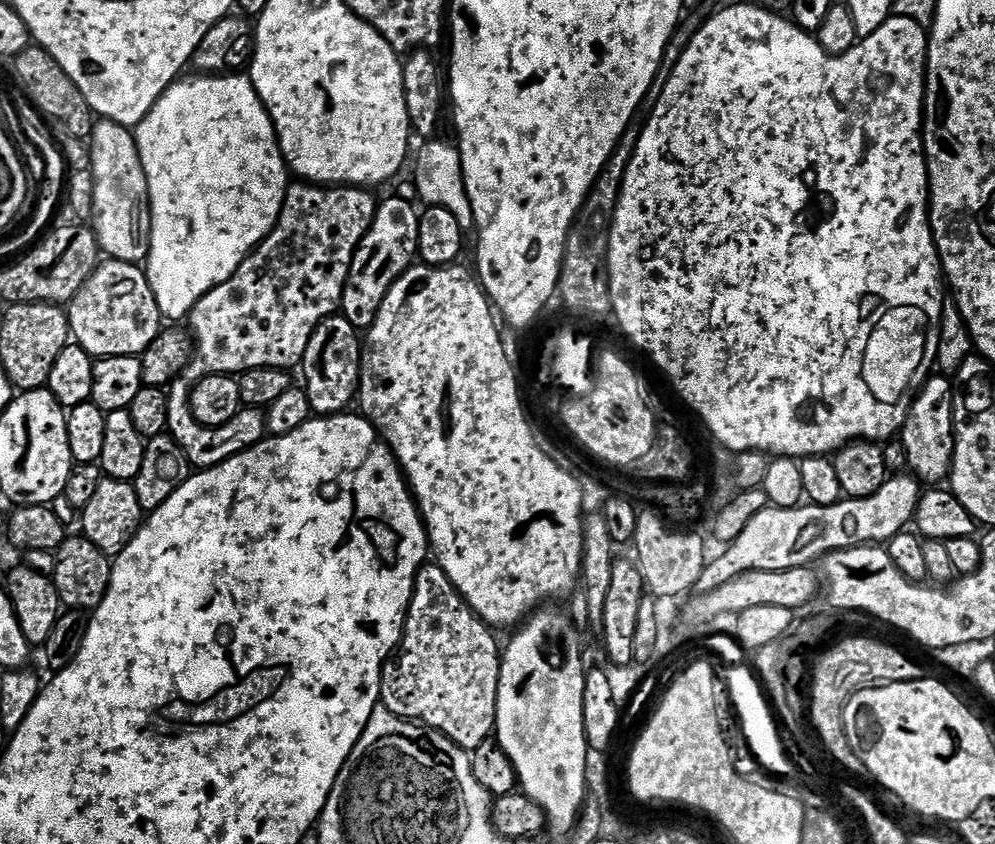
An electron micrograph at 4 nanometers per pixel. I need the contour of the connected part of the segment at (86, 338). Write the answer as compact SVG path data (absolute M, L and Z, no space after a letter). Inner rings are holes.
M105 259L66 305L70 336L93 358L107 356L139 357L162 331L160 307L148 281L148 273L139 264Z

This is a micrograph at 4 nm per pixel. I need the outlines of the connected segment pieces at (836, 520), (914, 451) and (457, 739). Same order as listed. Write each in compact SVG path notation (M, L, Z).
M896 474L888 478L876 494L871 494L869 497L841 498L834 505L816 505L811 502L804 502L799 507L790 509L773 506L764 508L750 518L736 540L724 548L726 549L725 552L713 564L709 563L705 567L704 572L700 575L699 587L707 593L745 572L784 572L791 568L815 565L815 560L816 563L823 561L825 556L838 550L860 548L863 544L883 545L896 535L903 533L913 523L916 515L916 503L919 502L921 495L922 488L915 475Z
M942 374L929 377L908 411L900 441L905 446L909 467L923 483L940 484L949 477L955 448L955 392L949 377Z
M435 562L425 563L424 567L416 575L416 585L412 588L412 601L408 607L408 619L404 621L404 639L401 640L398 649L398 657L400 661L396 664L396 669L391 669L390 678L380 681L380 698L383 707L389 708L395 716L399 716L401 720L411 720L419 722L425 728L433 728L435 732L441 732L443 736L450 737L465 752L471 753L478 746L482 746L482 742L486 742L494 732L496 727L496 703L498 702L498 682L500 681L500 662L502 659L501 645L496 645L493 629L485 624L472 607L468 605L462 597L456 592L456 587L450 582L450 578L446 578L446 574Z

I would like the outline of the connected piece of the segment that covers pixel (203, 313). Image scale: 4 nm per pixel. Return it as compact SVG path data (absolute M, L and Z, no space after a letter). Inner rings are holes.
M296 182L288 189L288 196L280 211L272 233L254 249L238 266L238 270L222 286L214 286L205 294L188 317L195 344L191 363L182 378L168 386L167 431L169 436L186 454L193 469L213 468L226 462L234 454L245 452L259 440L265 439L265 413L258 408L241 407L239 414L217 428L203 428L194 418L191 403L191 384L207 376L237 375L255 368L279 368L292 370L301 363L311 335L323 319L337 315L344 287L350 274L350 266L358 246L376 217L377 197L371 196L364 186L317 186Z

